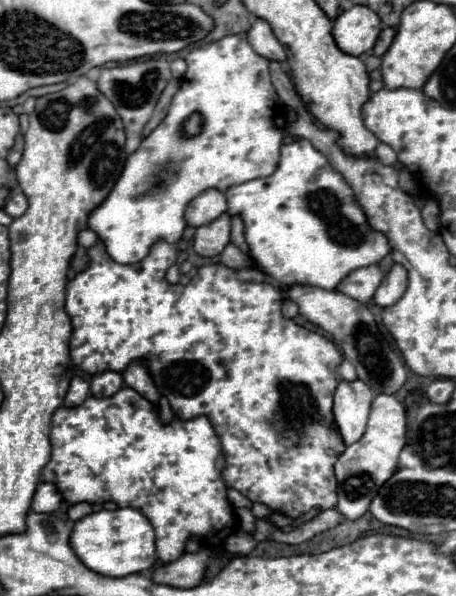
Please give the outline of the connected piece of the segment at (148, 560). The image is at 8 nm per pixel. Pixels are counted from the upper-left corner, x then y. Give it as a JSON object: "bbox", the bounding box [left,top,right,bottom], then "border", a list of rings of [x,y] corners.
{"bbox":[70,508,156,578],"border":[[[134,508],[98,510],[74,524],[70,546],[76,556],[96,574],[108,578],[124,578],[136,572],[146,572],[156,562],[156,538],[150,520]]]}

